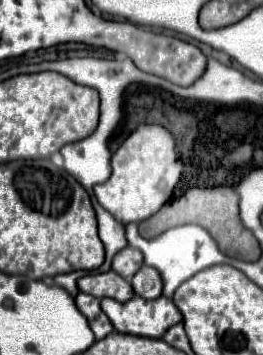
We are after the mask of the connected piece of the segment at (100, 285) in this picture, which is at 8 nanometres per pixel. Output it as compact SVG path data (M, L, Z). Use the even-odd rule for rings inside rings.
M109 270L105 274L87 274L87 276L79 278L77 284L79 284L81 292L87 292L99 300L101 298L113 298L119 302L127 302L135 296L131 282L121 278L113 270Z

